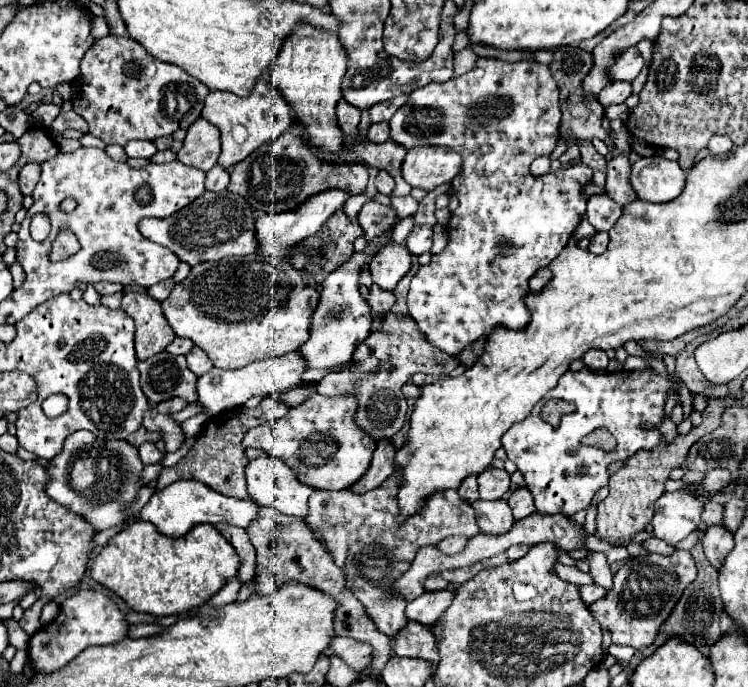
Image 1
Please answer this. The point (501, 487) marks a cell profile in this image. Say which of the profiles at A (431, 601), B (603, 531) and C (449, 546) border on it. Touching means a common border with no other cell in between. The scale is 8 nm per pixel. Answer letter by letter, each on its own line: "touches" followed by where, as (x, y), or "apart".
A: apart
B: apart
C: apart

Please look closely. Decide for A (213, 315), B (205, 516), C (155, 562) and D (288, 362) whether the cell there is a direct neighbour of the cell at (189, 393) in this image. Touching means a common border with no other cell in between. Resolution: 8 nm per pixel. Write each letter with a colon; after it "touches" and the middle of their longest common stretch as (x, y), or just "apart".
A: apart
B: apart
C: apart
D: touches (196, 389)

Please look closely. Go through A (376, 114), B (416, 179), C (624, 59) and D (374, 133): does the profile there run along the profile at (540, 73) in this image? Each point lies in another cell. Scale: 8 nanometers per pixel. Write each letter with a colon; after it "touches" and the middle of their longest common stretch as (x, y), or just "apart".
A: touches (400, 107)
B: touches (447, 147)
C: apart
D: touches (389, 130)

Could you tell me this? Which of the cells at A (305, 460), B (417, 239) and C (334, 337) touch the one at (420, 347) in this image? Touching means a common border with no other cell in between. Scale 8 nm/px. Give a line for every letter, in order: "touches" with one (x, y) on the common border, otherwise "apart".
A: touches (355, 414)
B: apart
C: touches (359, 344)

